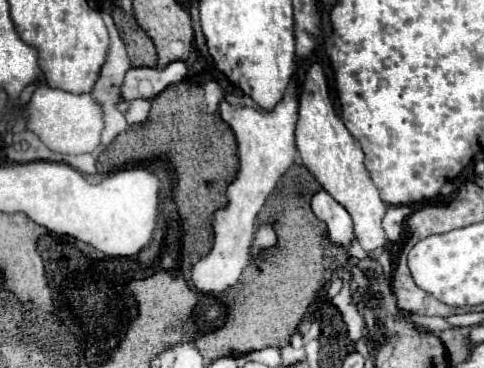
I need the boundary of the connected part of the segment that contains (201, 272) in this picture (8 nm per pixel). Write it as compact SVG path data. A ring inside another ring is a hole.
M290 80L284 98L274 106L274 110L256 110L242 104L220 104L220 114L224 122L230 124L238 138L238 158L240 170L238 178L228 186L226 208L214 214L214 246L206 258L194 264L192 282L200 292L224 292L234 286L242 270L250 264L250 248L256 234L256 216L266 202L268 194L274 190L278 178L294 164L298 154L294 142L294 128L298 120L298 82Z

